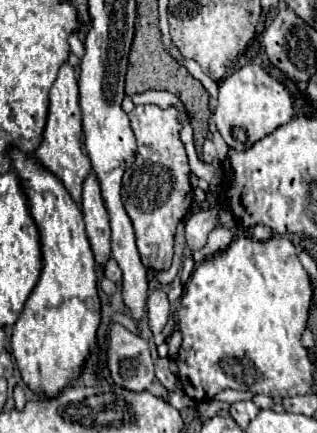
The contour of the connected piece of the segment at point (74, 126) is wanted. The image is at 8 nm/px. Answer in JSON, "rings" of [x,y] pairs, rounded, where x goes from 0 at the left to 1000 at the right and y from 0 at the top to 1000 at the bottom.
{"rings":[[[202,148],[189,157],[183,180],[158,208],[151,282],[145,282],[132,333],[107,351],[107,365],[120,370],[120,379],[158,393],[202,425],[227,462],[252,476],[259,425],[284,402],[284,370],[259,356],[259,268],[252,268],[252,240],[246,240],[246,194],[240,194],[240,166],[221,148]]]}

